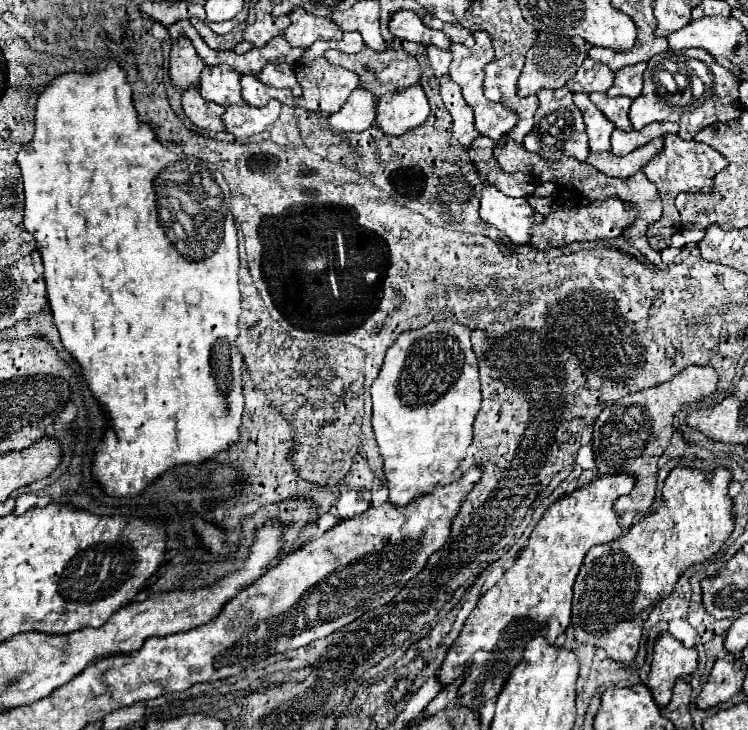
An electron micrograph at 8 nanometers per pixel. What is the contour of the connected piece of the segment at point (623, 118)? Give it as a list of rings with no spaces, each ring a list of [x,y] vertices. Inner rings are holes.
[[[590,93],[588,97],[618,129],[632,131],[632,123],[628,119],[628,109],[632,103],[630,97],[608,97],[606,93]]]

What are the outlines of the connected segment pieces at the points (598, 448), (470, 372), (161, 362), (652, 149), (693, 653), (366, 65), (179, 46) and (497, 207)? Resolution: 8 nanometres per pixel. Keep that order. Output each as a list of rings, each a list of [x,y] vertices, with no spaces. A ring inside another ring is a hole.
[[[692,365],[684,369],[680,375],[672,377],[670,381],[654,389],[644,389],[618,399],[614,405],[606,407],[600,413],[600,417],[594,423],[594,437],[592,437],[598,475],[632,473],[632,477],[636,477],[634,489],[626,497],[620,497],[614,503],[614,509],[618,515],[628,511],[646,513],[650,509],[656,497],[658,459],[662,457],[672,437],[672,421],[676,411],[686,401],[698,401],[706,395],[712,395],[716,391],[716,383],[718,383],[718,375],[714,369]]]
[[[438,321],[428,323],[422,329],[402,333],[386,351],[384,365],[372,383],[370,393],[374,407],[372,427],[384,459],[384,475],[390,489],[388,501],[392,505],[406,507],[434,491],[440,483],[448,481],[472,445],[474,417],[480,411],[480,381],[468,327],[454,321]]]
[[[108,63],[98,73],[66,73],[46,85],[36,103],[36,133],[34,139],[20,149],[18,165],[24,179],[24,229],[34,235],[36,249],[44,263],[46,297],[60,333],[64,349],[80,365],[82,377],[88,383],[98,405],[108,415],[108,427],[94,447],[92,477],[110,497],[138,497],[166,471],[178,465],[200,467],[216,459],[218,453],[228,451],[240,441],[240,417],[244,409],[242,395],[242,367],[244,355],[236,347],[238,315],[240,315],[240,287],[238,287],[238,237],[230,213],[230,189],[222,173],[206,161],[178,157],[160,145],[154,131],[138,121],[132,105],[132,91],[126,83],[126,73]]]
[[[652,139],[648,145],[642,145],[640,149],[634,149],[624,157],[616,157],[614,153],[590,153],[586,163],[596,167],[608,177],[626,179],[636,171],[640,171],[640,167],[644,167],[662,149],[662,145],[664,145],[662,139]]]
[[[668,631],[660,633],[654,655],[652,669],[648,673],[646,685],[650,687],[654,701],[664,707],[672,699],[674,683],[682,677],[694,675],[698,669],[698,651],[696,647],[684,647]]]
[[[364,47],[360,53],[354,53],[354,55],[346,55],[346,53],[340,53],[336,49],[328,49],[326,59],[332,65],[340,65],[344,69],[354,71],[360,77],[360,87],[364,91],[374,93],[376,99],[384,93],[398,93],[402,89],[408,89],[412,83],[418,83],[418,79],[420,79],[420,65],[418,65],[416,57],[412,57],[404,51],[396,51],[396,49],[386,49],[386,51],[378,53],[378,51]]]
[[[180,37],[170,49],[170,79],[172,85],[186,91],[192,85],[200,85],[200,73],[204,61],[198,57],[188,37]]]
[[[484,185],[480,197],[482,221],[504,231],[514,245],[530,243],[530,227],[544,223],[544,217],[532,209],[526,199],[514,199],[492,185]]]

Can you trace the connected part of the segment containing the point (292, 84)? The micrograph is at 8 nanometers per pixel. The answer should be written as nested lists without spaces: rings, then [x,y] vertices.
[[[266,65],[258,79],[268,85],[268,87],[290,87],[294,97],[300,97],[302,95],[302,89],[300,89],[300,83],[296,81],[296,75],[292,71],[290,65]]]

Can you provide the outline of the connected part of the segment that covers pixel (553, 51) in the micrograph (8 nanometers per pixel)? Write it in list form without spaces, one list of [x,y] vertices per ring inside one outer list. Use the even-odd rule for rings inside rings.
[[[538,33],[536,43],[526,55],[526,65],[518,79],[518,95],[528,97],[540,89],[560,89],[568,83],[586,59],[586,41],[580,37],[558,37],[554,33]]]

